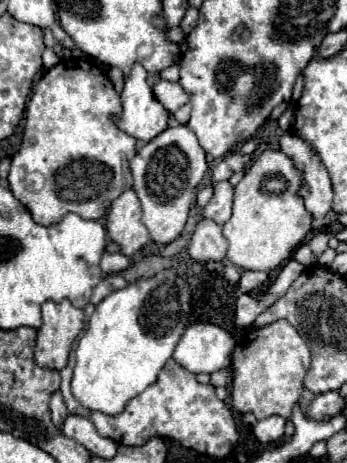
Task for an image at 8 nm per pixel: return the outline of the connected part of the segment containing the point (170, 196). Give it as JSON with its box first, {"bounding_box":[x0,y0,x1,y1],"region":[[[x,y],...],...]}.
{"bounding_box":[130,126,208,246],"region":[[[188,126],[166,128],[160,136],[138,150],[138,154],[130,160],[130,170],[134,180],[132,190],[142,204],[142,220],[150,230],[152,240],[160,246],[172,242],[182,234],[190,208],[196,202],[196,186],[208,170],[204,150],[200,148],[196,134]]]}

